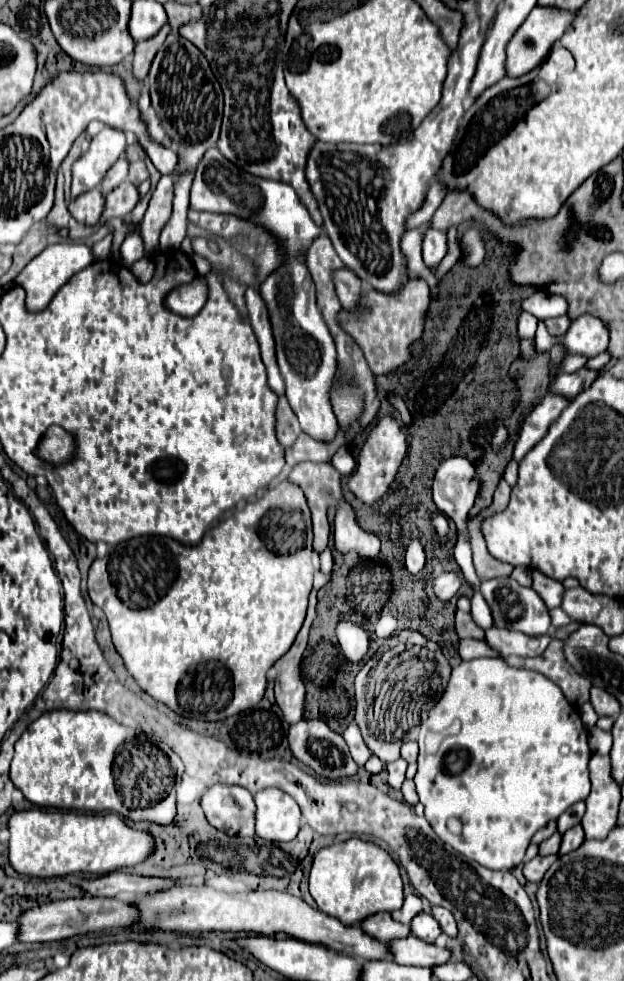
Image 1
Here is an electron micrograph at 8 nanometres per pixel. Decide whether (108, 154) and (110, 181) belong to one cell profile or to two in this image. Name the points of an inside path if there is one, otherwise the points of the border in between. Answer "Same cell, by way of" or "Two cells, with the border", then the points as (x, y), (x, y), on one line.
Two cells, with the border (99, 188), (109, 168), (124, 153), (127, 153)

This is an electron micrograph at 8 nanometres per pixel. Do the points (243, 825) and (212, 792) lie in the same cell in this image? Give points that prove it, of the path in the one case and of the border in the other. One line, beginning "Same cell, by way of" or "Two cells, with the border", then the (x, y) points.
Same cell, by way of (224, 810)

